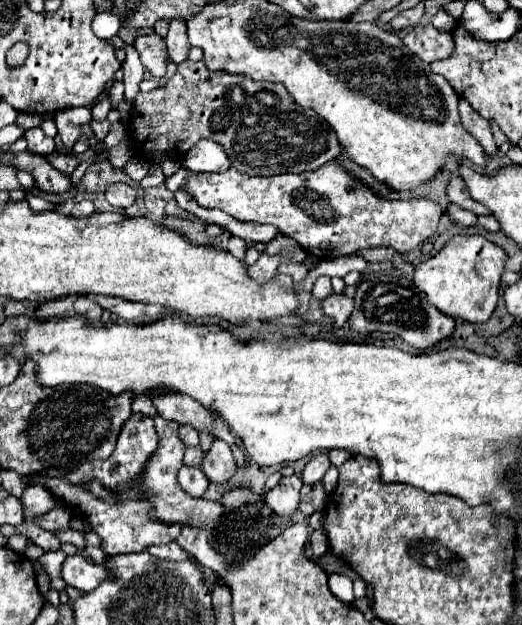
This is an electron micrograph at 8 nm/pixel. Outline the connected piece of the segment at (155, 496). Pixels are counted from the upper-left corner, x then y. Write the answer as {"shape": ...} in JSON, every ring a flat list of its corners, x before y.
{"shape":[[160,415,154,417,156,423,156,433,158,433,158,449,156,453,152,453,152,457,148,459,148,465,144,469,144,481,140,481,140,493,144,493,144,497,148,497,148,501,152,501,152,517,156,517,156,521,162,523,170,523,170,525,190,525,190,527,200,527,200,529,208,529,208,531,216,531,222,523,222,513,224,507,220,503,214,501,206,501,206,499,194,499,188,493,184,493,176,481,176,473,182,467,182,455,184,455,184,445,178,437,178,425,174,421,166,421]]}

